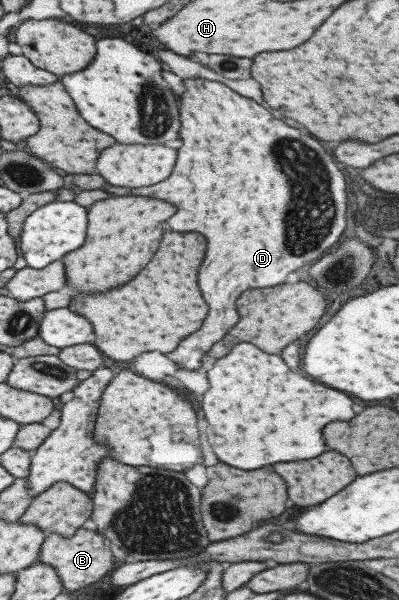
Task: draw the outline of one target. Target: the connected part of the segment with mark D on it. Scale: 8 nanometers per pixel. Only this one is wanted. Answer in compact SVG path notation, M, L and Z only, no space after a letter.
M185 79L183 86L184 92L178 96L179 109L179 133L178 138L183 141L183 145L176 151L177 161L175 161L175 167L171 170L169 177L165 178L159 183L145 186L142 188L133 189L135 196L151 196L161 200L167 200L169 203L175 203L177 211L175 215L171 215L171 219L167 219L169 223L169 229L171 231L177 231L177 233L201 233L207 241L207 253L205 253L205 259L199 267L199 273L197 273L197 285L199 285L199 291L201 291L201 297L203 301L207 303L207 317L203 319L201 327L197 331L193 331L193 335L187 335L167 357L175 363L177 369L199 369L201 367L201 355L213 345L217 343L229 327L233 327L237 323L237 311L235 311L235 299L239 297L239 293L253 288L266 288L274 285L283 284L285 277L291 273L291 271L303 270L315 257L320 257L323 251L329 250L331 245L335 245L341 238L343 233L343 227L345 227L345 179L343 179L343 173L339 173L339 169L335 167L331 155L319 145L317 139L311 139L309 135L301 135L297 129L293 127L287 127L283 125L283 121L275 119L273 115L269 115L263 107L255 105L253 101L245 97L241 97L239 93L235 93L233 89L229 89L225 83L221 81L205 81L205 79Z

